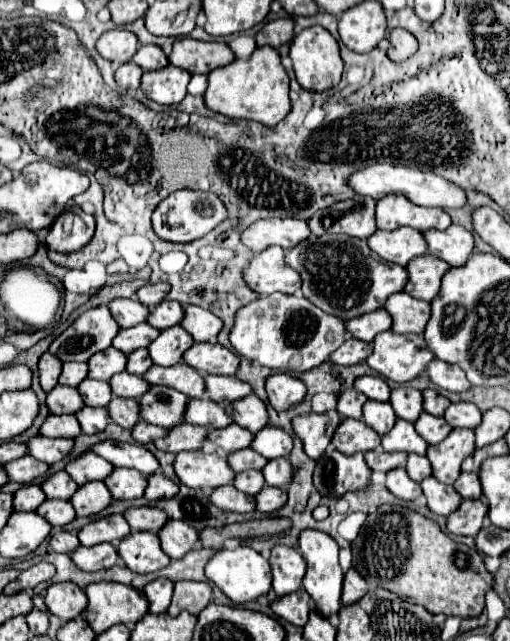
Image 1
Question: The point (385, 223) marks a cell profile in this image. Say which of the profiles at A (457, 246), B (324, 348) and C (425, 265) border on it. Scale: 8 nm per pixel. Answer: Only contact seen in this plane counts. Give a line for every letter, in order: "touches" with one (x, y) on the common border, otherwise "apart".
A: touches (437, 230)
B: apart
C: apart

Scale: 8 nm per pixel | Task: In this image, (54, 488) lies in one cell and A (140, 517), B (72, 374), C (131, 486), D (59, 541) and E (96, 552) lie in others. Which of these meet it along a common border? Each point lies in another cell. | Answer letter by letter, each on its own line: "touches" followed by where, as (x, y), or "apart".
A: apart
B: apart
C: apart
D: apart
E: apart

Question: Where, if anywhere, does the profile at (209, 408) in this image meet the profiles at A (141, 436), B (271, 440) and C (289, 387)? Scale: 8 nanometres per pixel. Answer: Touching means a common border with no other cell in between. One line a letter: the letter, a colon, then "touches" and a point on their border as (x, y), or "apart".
A: apart
B: apart
C: apart

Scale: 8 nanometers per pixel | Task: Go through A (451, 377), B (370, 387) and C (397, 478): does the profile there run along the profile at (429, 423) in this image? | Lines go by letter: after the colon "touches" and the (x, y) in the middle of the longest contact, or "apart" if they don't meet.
A: apart
B: apart
C: apart

